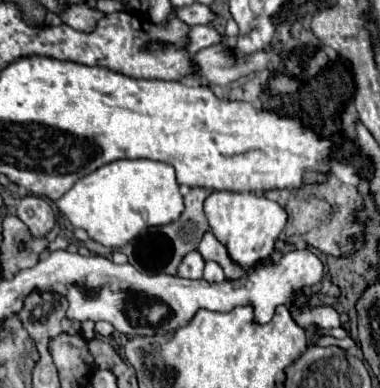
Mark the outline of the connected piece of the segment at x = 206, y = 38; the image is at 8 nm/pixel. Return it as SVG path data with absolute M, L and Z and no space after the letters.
M195 25L189 31L189 45L187 45L187 49L191 53L197 53L197 51L201 51L205 47L221 43L223 39L225 37L215 27L211 27L211 25Z

